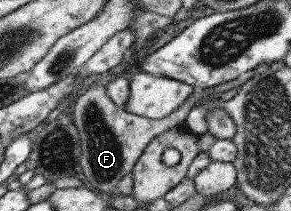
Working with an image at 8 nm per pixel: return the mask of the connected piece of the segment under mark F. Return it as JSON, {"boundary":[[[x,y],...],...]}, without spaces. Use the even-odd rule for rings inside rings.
{"boundary":[[[105,86],[88,87],[78,96],[72,104],[72,120],[81,144],[79,165],[81,166],[84,180],[91,186],[90,190],[96,193],[116,192],[116,184],[120,178],[124,178],[133,169],[144,147],[158,133],[180,126],[184,123],[188,111],[205,96],[203,91],[194,89],[188,98],[169,112],[164,118],[150,120],[127,113],[124,109],[116,106],[106,95]]]}

